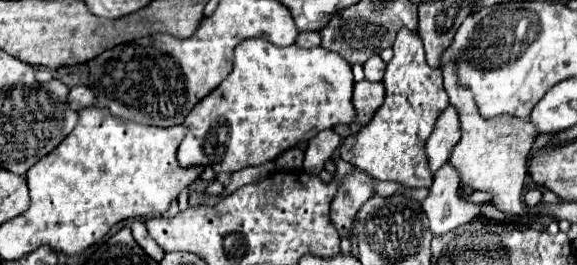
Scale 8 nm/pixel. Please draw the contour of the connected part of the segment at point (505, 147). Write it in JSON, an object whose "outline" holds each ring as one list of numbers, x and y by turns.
{"outline":[[447,66,443,70,443,78,449,102,457,108,461,120,461,140,449,156,449,164,461,178,459,184,489,192,491,204,505,214,523,214,525,204,521,200,521,194,525,182,525,162,531,144,537,138,537,134,533,134,533,126,529,126,529,120,519,118,481,118,477,114,477,106,473,106,473,96,469,94,469,90,465,90,465,86,457,86,455,66]]}

